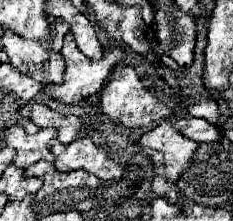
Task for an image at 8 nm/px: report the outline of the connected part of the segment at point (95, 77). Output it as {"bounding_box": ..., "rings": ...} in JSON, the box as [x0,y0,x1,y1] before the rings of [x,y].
{"bounding_box":[42,33,124,105],"rings":[[[66,33],[61,54],[66,63],[62,85],[46,83],[42,91],[66,105],[78,105],[86,97],[98,93],[112,67],[124,57],[124,51],[114,47],[110,51],[104,51],[104,57],[100,61],[90,61],[82,57],[80,49],[74,43],[72,33]]]}

